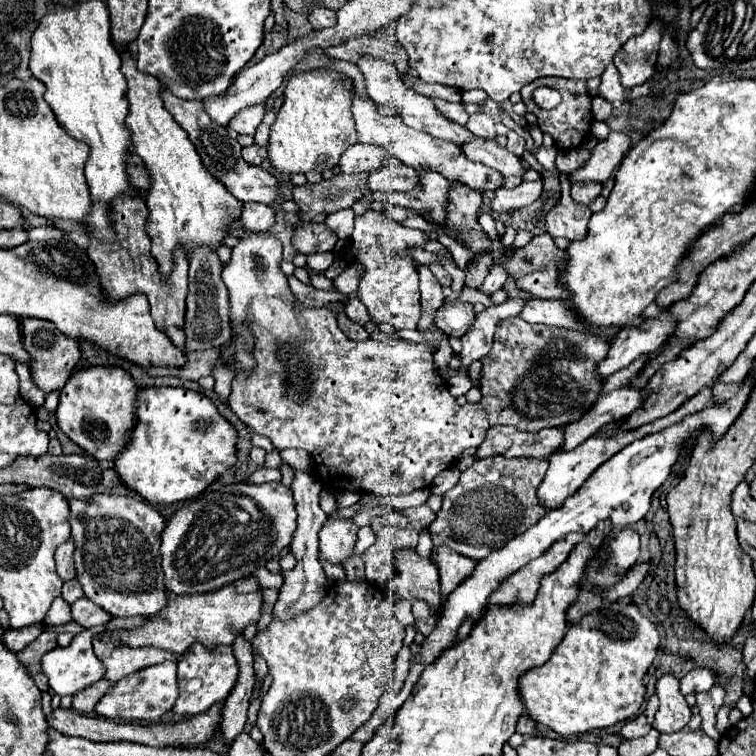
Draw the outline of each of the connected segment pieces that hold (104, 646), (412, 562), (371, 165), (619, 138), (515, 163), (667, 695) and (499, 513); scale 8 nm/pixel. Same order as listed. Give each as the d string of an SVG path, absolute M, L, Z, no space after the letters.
M93 635L93 649L97 659L105 667L105 679L111 683L117 683L125 675L145 669L149 665L161 663L165 659L179 659L181 655L161 651L155 647L127 647L113 639L99 639L99 635Z
M401 551L401 555L397 555L395 567L397 575L391 581L395 593L409 601L417 597L425 599L435 613L443 599L439 595L439 573L431 559L419 557L417 551Z
M351 145L339 161L339 167L343 173L371 173L383 167L383 161L387 159L387 153L383 147L377 145Z
M609 133L607 139L599 141L591 151L589 161L569 173L571 183L605 183L613 169L621 163L629 149L629 137L623 133Z
M473 139L471 143L463 145L461 149L471 161L485 163L505 177L509 177L509 175L523 177L523 173L525 173L521 159L517 155L509 153L505 147L497 147L495 139L491 139L491 141L489 139Z
M665 673L663 677L659 677L655 693L661 703L659 703L659 711L655 715L653 727L659 733L675 733L683 729L691 719L691 711L687 701L681 695L679 679L673 677L671 673Z
M485 457L461 473L459 483L443 495L443 507L429 531L433 545L447 545L475 561L503 547L509 539L527 531L547 511L537 507L537 487L547 471L547 459L507 459Z

